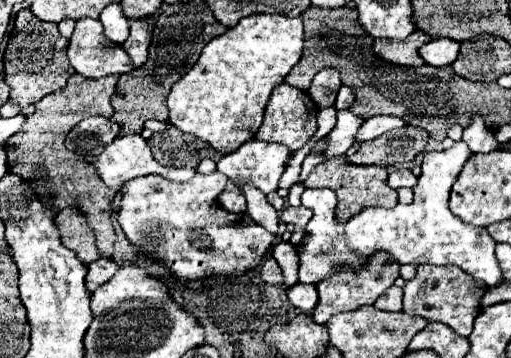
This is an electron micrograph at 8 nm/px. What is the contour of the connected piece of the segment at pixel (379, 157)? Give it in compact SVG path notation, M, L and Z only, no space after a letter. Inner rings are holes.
M403 126L399 130L391 130L375 140L361 144L357 152L347 160L351 164L363 164L363 166L405 164L405 162L411 162L419 152L423 152L427 142L429 142L427 130Z

